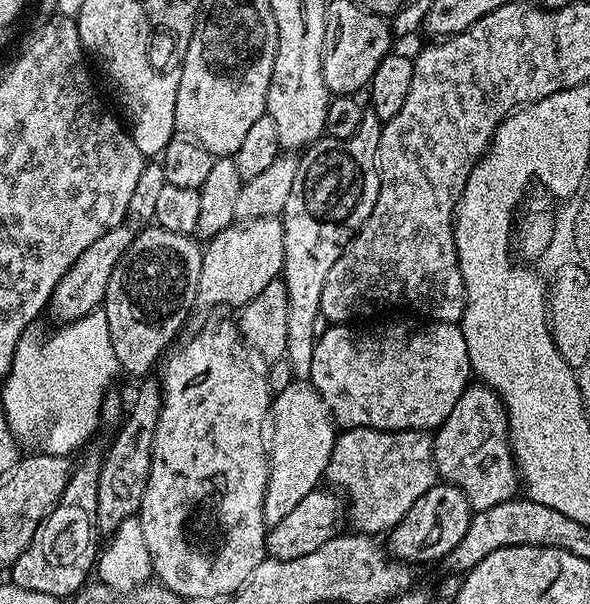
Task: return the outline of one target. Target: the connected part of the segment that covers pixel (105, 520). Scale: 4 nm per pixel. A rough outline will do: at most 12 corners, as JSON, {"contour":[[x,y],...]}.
{"contour":[[142,381],[104,455],[97,484],[100,533],[138,513],[163,405]]}

